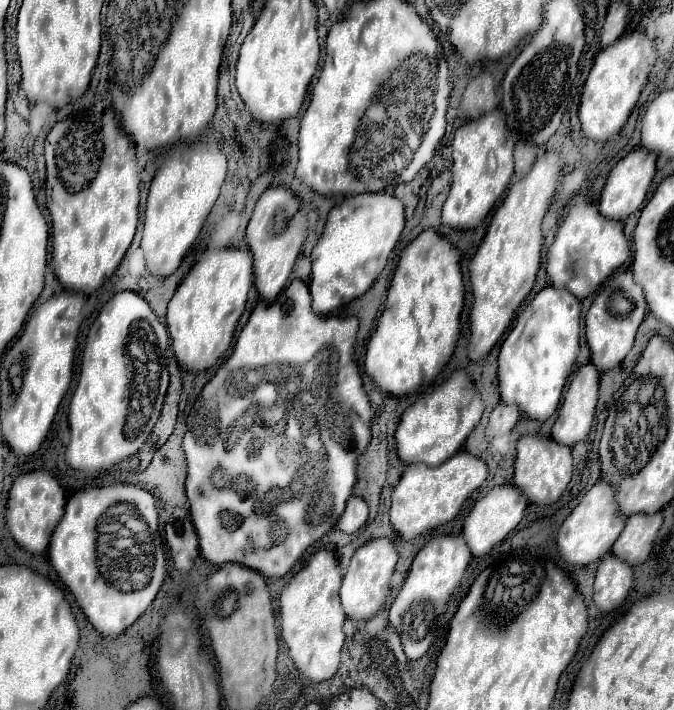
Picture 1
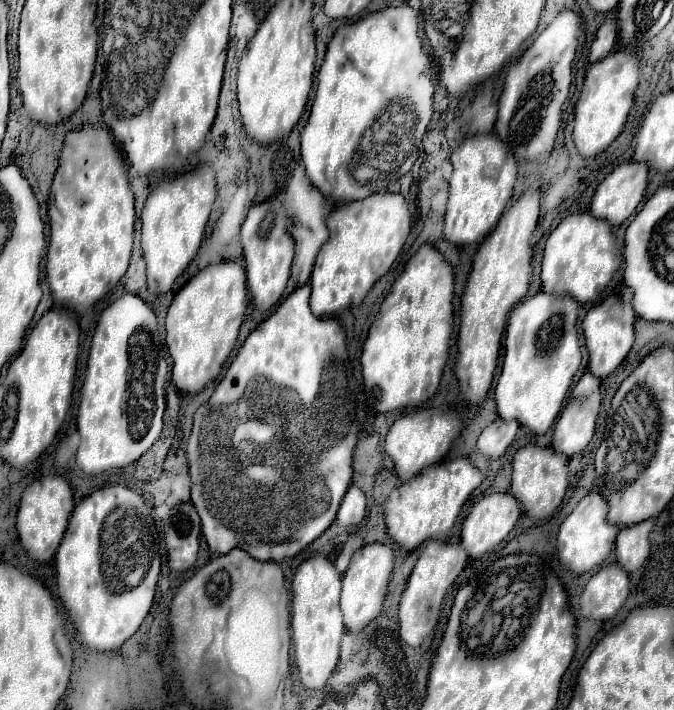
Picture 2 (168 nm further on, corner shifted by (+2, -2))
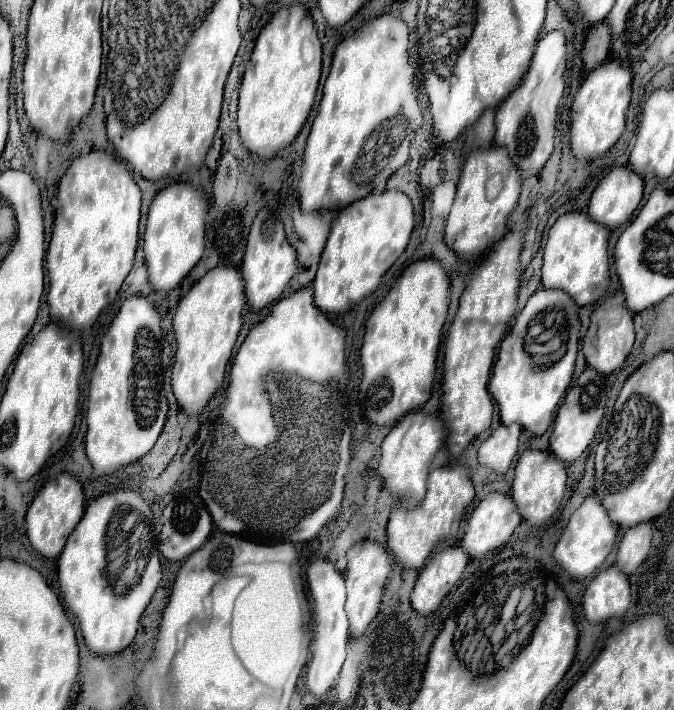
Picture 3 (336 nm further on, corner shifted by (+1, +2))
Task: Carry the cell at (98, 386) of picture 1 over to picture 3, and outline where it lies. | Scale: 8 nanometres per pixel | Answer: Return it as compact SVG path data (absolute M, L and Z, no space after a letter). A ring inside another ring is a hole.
M129 297L121 303L119 313L111 321L107 333L101 339L101 351L91 375L89 403L87 403L87 435L85 435L85 453L91 461L97 475L117 471L123 465L129 465L141 459L161 435L167 411L157 415L157 423L149 429L141 429L135 417L135 411L129 409L129 375L133 371L133 353L135 353L135 335L139 331L161 331L161 317L151 307L145 297Z

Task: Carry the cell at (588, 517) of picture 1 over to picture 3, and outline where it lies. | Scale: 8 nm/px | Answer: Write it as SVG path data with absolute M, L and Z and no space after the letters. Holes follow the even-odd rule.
M587 497L581 503L581 507L577 511L573 511L567 527L563 529L563 535L557 541L555 551L553 551L553 559L571 577L583 579L583 577L593 575L603 565L603 561L607 559L607 555L611 553L611 549L615 545L615 539L617 539L617 525L609 521L601 499L599 497Z

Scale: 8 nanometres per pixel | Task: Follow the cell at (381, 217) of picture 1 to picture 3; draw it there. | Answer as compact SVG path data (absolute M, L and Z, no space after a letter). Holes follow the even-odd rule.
M401 191L373 193L341 209L331 225L331 233L313 281L315 305L325 313L343 313L373 293L383 273L405 251L413 227L413 203Z

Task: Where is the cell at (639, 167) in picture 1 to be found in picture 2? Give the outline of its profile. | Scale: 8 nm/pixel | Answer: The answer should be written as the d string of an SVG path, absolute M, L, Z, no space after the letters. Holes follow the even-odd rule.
M622 163L598 185L590 203L590 213L618 227L634 213L644 197L646 185L648 167L644 163Z

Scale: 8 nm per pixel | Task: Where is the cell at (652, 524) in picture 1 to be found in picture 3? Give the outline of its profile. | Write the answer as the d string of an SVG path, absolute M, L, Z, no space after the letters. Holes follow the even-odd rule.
M639 523L625 531L619 553L617 553L617 567L627 575L635 573L637 567L647 559L651 549L651 523Z

